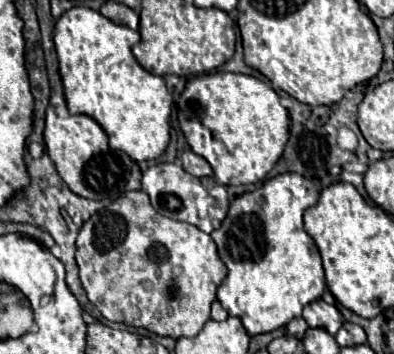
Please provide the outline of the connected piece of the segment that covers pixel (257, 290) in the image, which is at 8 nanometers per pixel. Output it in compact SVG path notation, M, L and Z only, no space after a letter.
M279 174L255 192L245 192L231 202L221 228L213 232L219 256L229 274L217 290L217 300L229 316L241 318L249 336L273 332L325 292L321 256L303 230L303 212L317 204L319 192L301 174Z

